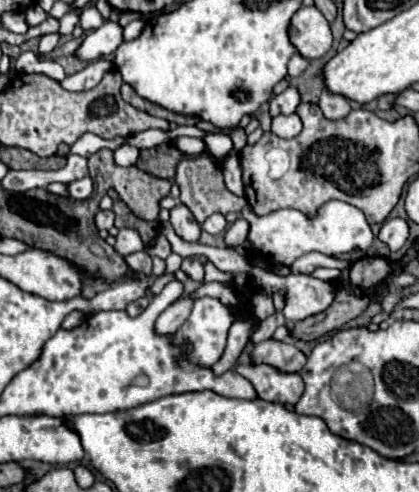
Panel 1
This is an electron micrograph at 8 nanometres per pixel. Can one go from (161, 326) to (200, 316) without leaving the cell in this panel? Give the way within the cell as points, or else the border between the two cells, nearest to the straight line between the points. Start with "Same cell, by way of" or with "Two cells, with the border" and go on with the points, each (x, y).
Two cells, with the border (173, 335), (179, 330), (179, 327), (182, 326), (182, 324), (188, 319), (188, 316), (190, 316), (190, 312), (192, 311), (195, 299)

